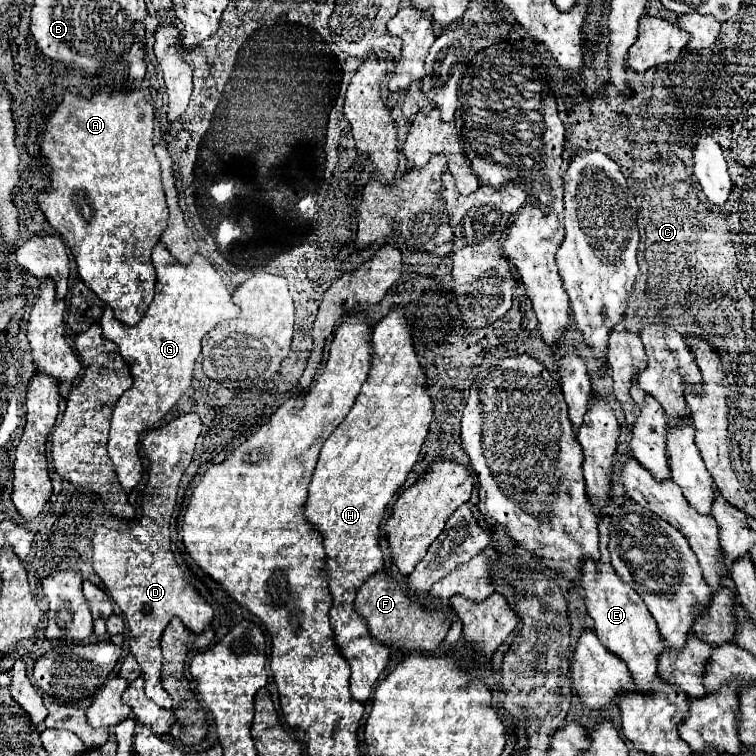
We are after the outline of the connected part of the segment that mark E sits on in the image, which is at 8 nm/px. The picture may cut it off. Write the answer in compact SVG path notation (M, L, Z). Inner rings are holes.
M583 559L581 567L581 593L587 603L587 613L595 621L595 633L599 633L599 639L607 643L609 649L613 649L613 653L627 663L637 689L647 689L647 685L657 675L655 657L659 655L659 649L665 645L655 625L655 619L643 605L639 593L635 593L635 589L631 589L631 585L627 585L615 573L615 569L611 569L611 563Z

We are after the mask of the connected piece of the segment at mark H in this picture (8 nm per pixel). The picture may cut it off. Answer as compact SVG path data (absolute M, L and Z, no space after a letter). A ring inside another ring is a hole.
M397 309L379 321L379 325L371 335L371 347L373 355L369 375L361 387L361 393L353 409L325 441L303 507L303 517L323 537L323 549L327 553L325 575L329 579L329 591L333 595L333 607L329 611L331 629L335 633L335 645L351 665L351 695L359 703L367 703L367 699L371 697L375 683L389 661L389 647L375 643L371 639L367 625L363 623L363 619L359 619L359 615L353 609L353 599L357 589L367 581L367 577L383 569L383 553L379 549L379 525L385 515L387 503L393 499L395 491L405 483L407 473L417 463L417 455L421 451L433 415L433 401L425 391L425 373L419 367L417 355L413 351L409 325L405 317L399 317Z

